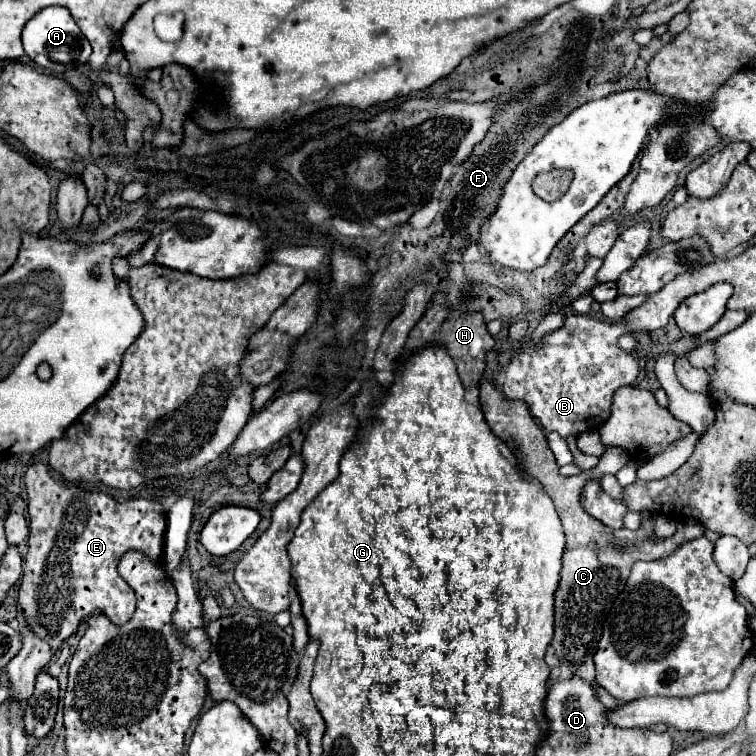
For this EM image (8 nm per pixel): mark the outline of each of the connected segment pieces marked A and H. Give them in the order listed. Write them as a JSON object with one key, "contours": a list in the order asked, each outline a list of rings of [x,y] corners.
{"contours":[[[[46,7],[44,11],[40,11],[40,15],[34,15],[24,31],[22,31],[22,45],[26,55],[40,65],[42,69],[54,71],[54,73],[64,73],[70,71],[78,65],[84,65],[90,57],[90,43],[88,39],[82,35],[80,27],[76,25],[76,21],[72,19],[70,11],[64,7]]],[[[438,291],[432,295],[432,303],[428,305],[424,317],[414,325],[414,329],[408,335],[406,347],[404,347],[404,355],[428,345],[428,343],[440,343],[448,349],[450,357],[454,359],[454,363],[458,365],[458,375],[464,383],[464,387],[468,385],[478,385],[482,379],[482,373],[486,369],[486,355],[488,351],[492,351],[494,347],[494,339],[490,337],[484,317],[480,311],[474,313],[452,313],[452,307],[448,305],[446,293]]]]}

